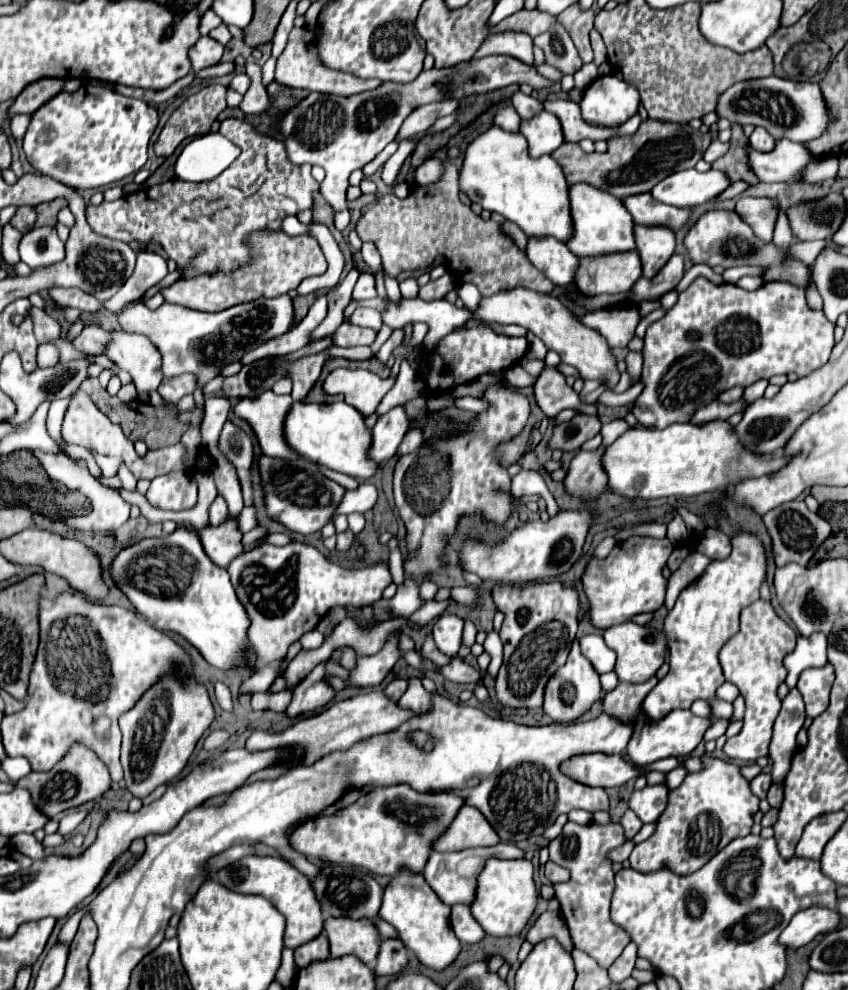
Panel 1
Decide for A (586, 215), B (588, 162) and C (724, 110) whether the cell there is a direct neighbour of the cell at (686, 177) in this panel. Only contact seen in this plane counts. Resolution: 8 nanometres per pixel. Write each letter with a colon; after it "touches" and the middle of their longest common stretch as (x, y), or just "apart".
A: apart
B: touches (669, 174)
C: apart

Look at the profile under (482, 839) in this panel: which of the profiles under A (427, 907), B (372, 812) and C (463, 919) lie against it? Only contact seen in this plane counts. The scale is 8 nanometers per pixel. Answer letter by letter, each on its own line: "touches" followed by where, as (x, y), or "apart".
A: apart
B: touches (447, 827)
C: apart

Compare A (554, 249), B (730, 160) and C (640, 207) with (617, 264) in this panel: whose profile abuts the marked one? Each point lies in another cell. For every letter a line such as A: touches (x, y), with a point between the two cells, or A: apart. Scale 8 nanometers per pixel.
A: touches (576, 269)
B: apart
C: apart

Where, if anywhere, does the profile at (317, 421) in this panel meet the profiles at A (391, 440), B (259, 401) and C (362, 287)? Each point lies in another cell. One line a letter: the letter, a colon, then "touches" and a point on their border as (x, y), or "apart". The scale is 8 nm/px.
A: touches (368, 451)
B: touches (284, 433)
C: apart

